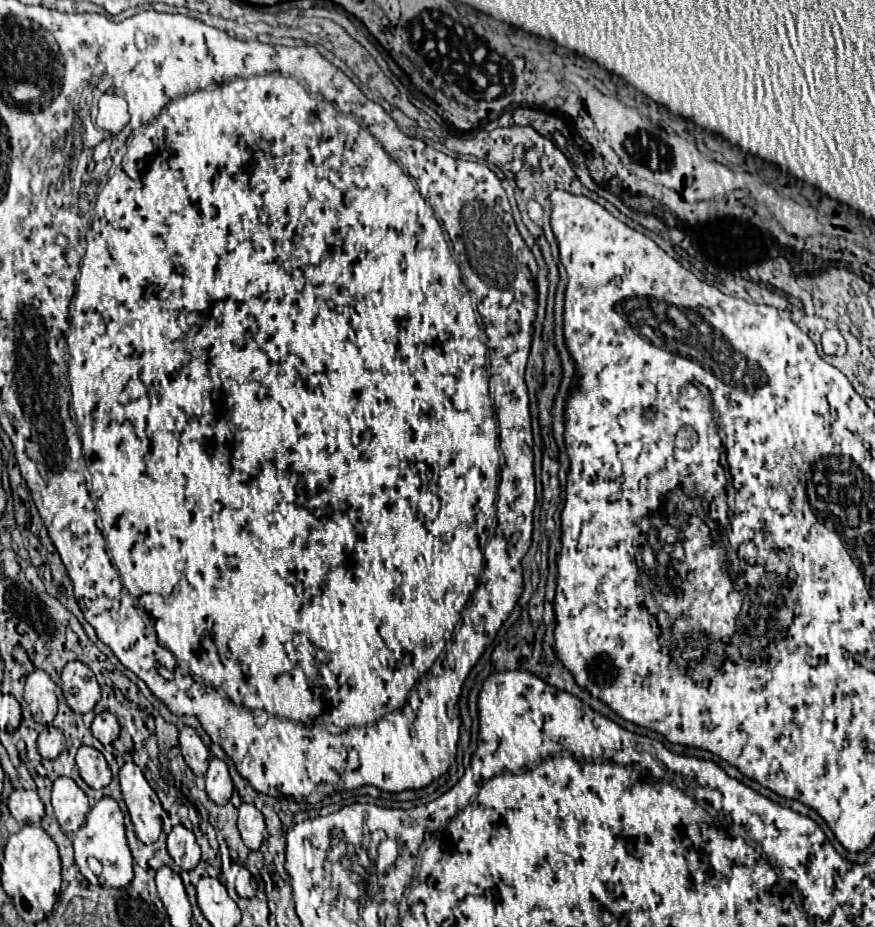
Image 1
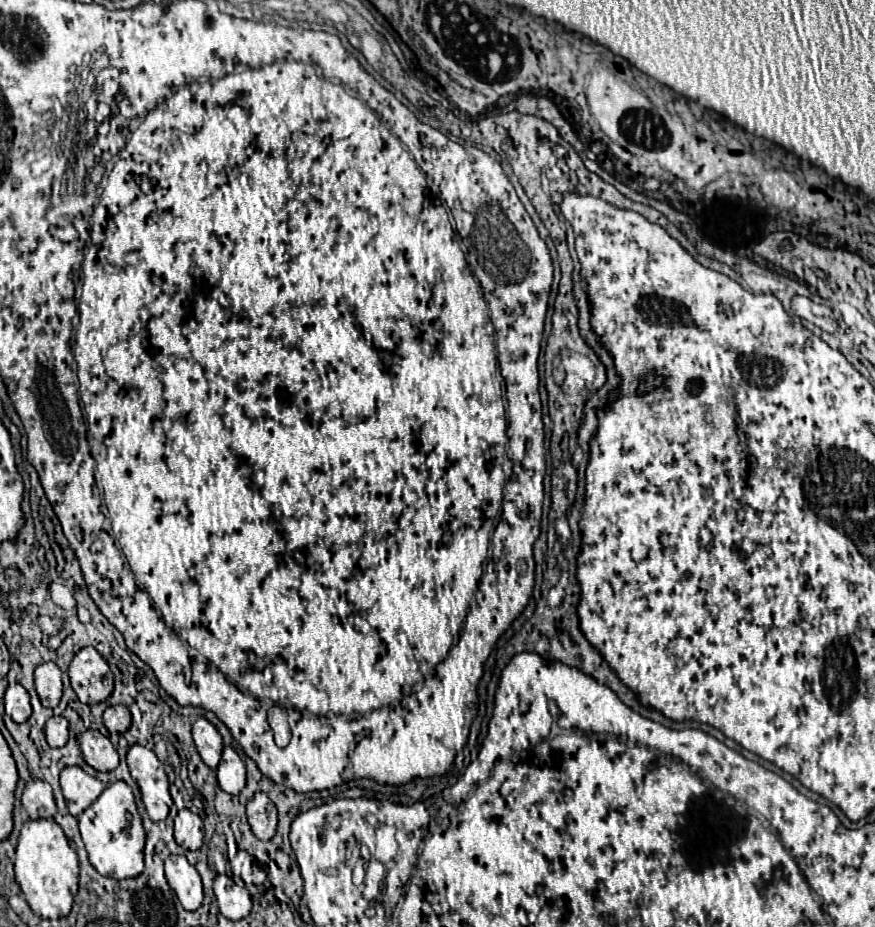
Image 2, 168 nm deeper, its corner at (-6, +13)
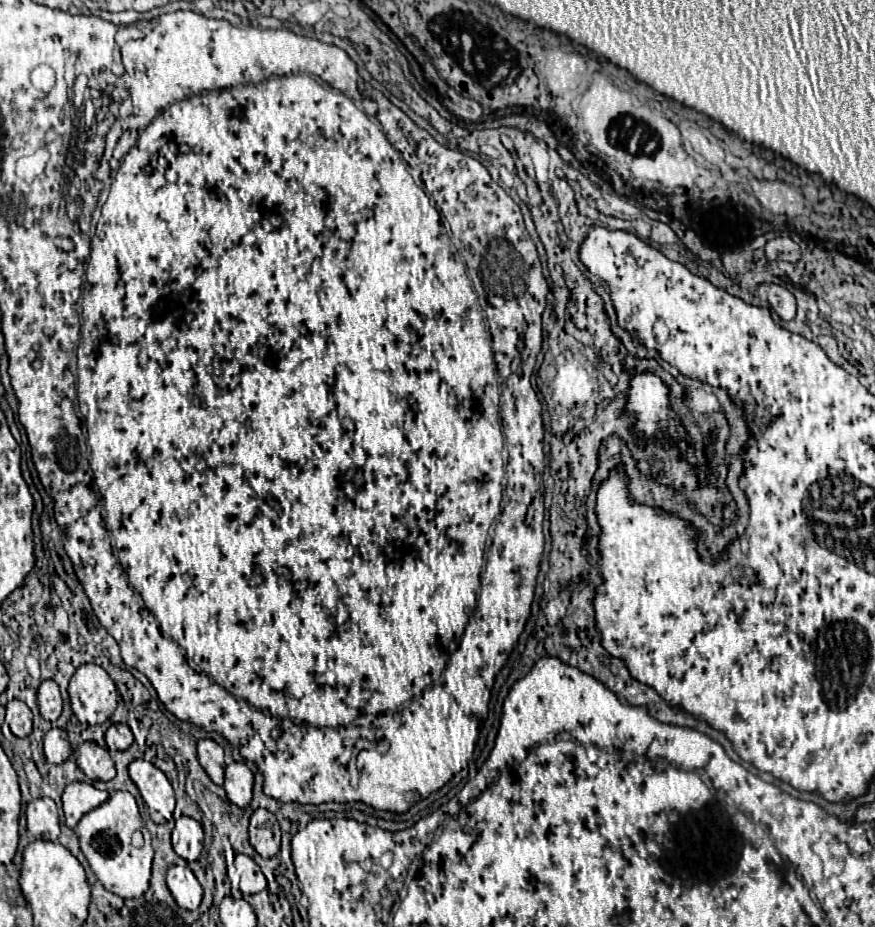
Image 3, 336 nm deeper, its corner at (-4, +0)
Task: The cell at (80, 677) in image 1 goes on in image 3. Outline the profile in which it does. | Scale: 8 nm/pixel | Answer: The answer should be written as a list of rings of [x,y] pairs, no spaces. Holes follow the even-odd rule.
[[[81,665],[69,683],[71,709],[81,723],[101,725],[105,723],[117,705],[117,689],[109,673],[95,665]]]

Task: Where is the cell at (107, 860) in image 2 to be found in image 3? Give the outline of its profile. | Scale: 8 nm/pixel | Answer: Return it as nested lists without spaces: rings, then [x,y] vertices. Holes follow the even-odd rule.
[[[115,791],[103,805],[89,811],[75,827],[75,833],[79,837],[83,855],[87,857],[93,873],[107,891],[125,899],[133,899],[141,897],[149,889],[151,861],[153,861],[151,837],[139,815],[137,801],[129,791]],[[133,831],[141,831],[145,837],[145,845],[141,849],[135,849],[131,845]]]

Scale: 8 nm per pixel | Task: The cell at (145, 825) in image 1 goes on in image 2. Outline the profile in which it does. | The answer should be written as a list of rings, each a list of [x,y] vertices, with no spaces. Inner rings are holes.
[[[131,746],[127,752],[127,766],[141,790],[141,800],[153,822],[161,822],[169,814],[169,782],[155,752],[145,746]]]

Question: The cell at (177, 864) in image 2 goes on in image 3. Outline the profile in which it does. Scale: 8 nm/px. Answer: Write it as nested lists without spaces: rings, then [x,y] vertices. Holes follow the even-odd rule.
[[[171,867],[167,873],[167,887],[175,901],[179,903],[179,907],[189,911],[199,907],[203,889],[189,867]]]

